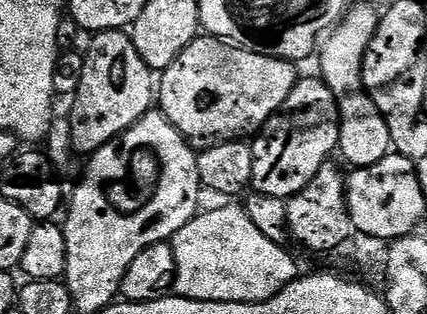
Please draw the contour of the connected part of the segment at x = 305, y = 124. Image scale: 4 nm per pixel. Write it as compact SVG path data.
M302 77L287 96L283 109L274 114L252 143L255 172L252 189L258 194L286 200L298 194L330 161L340 147L341 112L331 88L320 77Z

